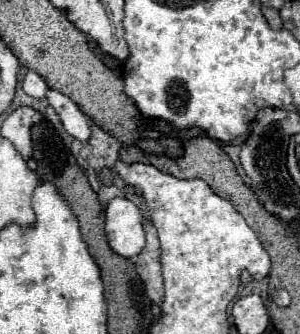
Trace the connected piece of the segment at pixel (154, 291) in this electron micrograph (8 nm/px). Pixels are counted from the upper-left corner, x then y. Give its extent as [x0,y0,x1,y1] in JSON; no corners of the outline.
[135,219,163,305]

